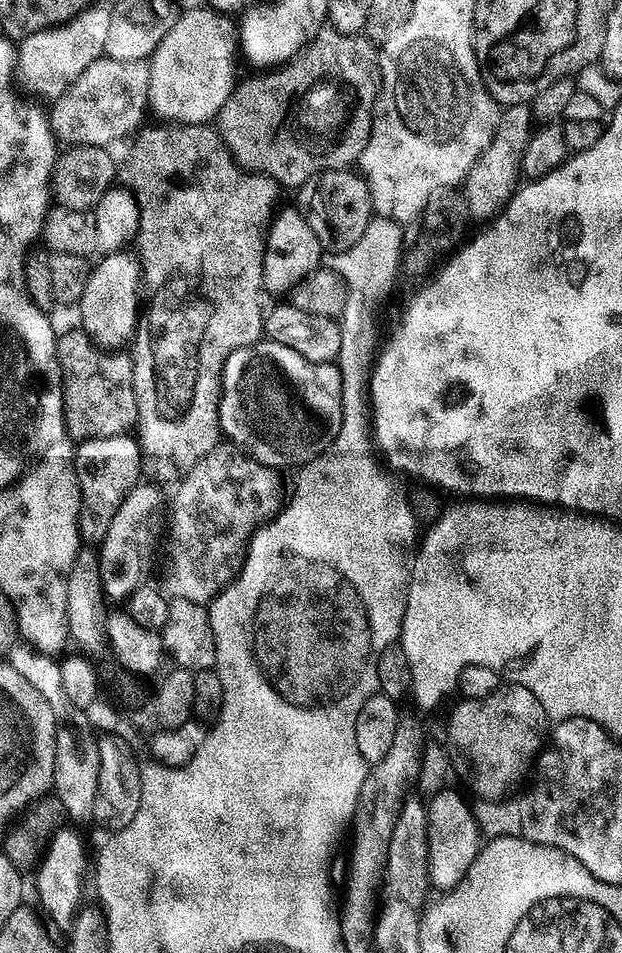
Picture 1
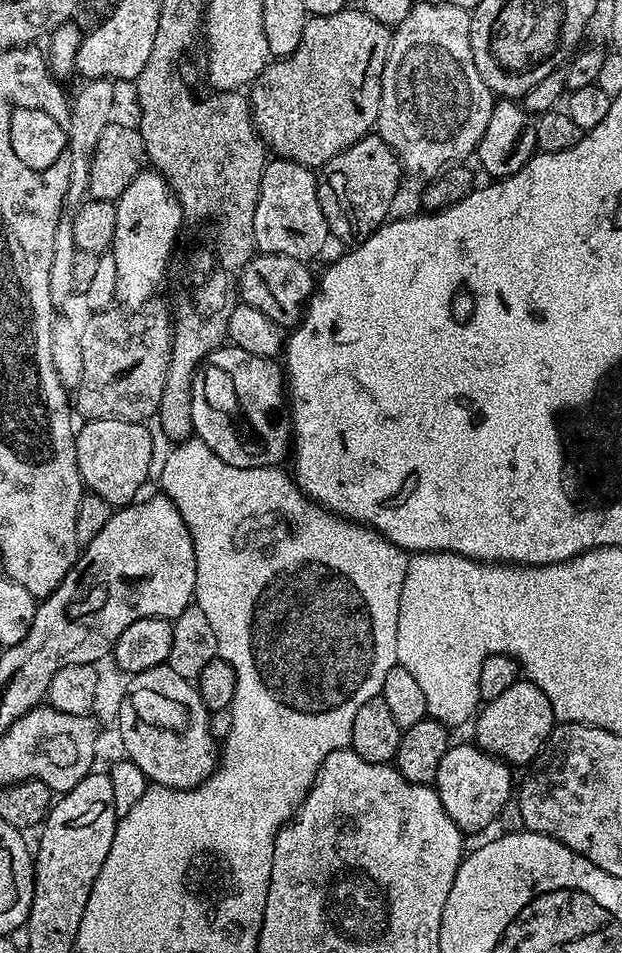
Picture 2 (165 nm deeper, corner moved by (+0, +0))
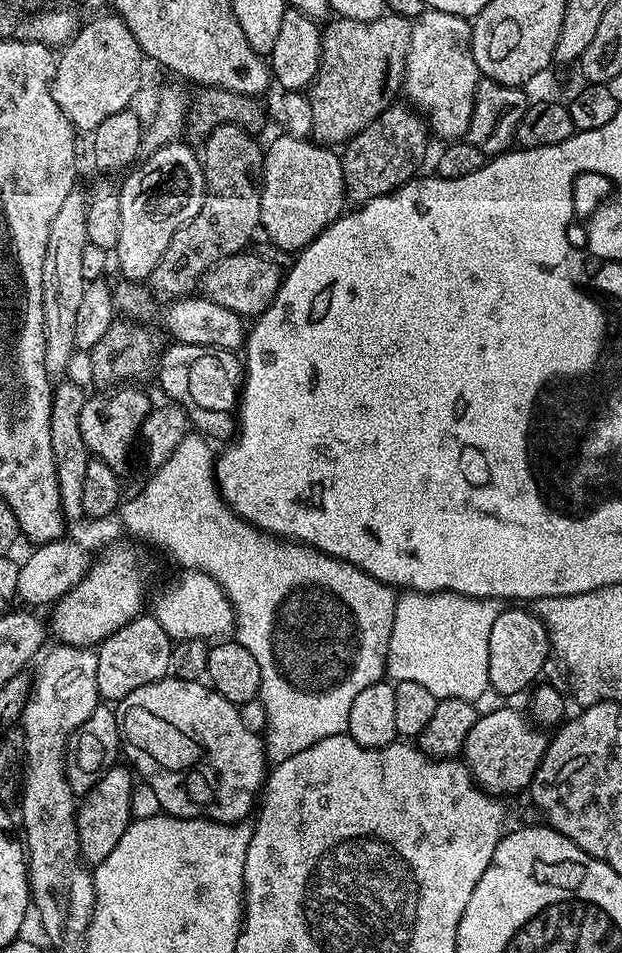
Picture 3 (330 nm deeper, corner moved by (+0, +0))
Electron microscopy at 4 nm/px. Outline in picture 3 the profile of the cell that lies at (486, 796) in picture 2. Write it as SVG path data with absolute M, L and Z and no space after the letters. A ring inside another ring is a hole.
M496 708L485 716L484 713L477 715L474 726L470 726L470 734L466 734L462 753L463 763L468 765L468 773L472 775L476 785L497 798L505 798L504 796L510 795L511 792L520 792L523 788L525 791L531 785L534 774L548 749L549 737L536 732L540 731L537 725L525 713L524 716L512 708Z

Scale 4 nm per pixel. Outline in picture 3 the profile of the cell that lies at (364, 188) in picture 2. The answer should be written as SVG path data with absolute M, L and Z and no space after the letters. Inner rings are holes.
M389 104L388 109L378 114L378 118L347 141L343 149L344 194L349 201L357 200L357 205L362 206L367 200L385 196L407 184L417 175L416 167L428 152L430 129L427 123L411 107L401 104Z

